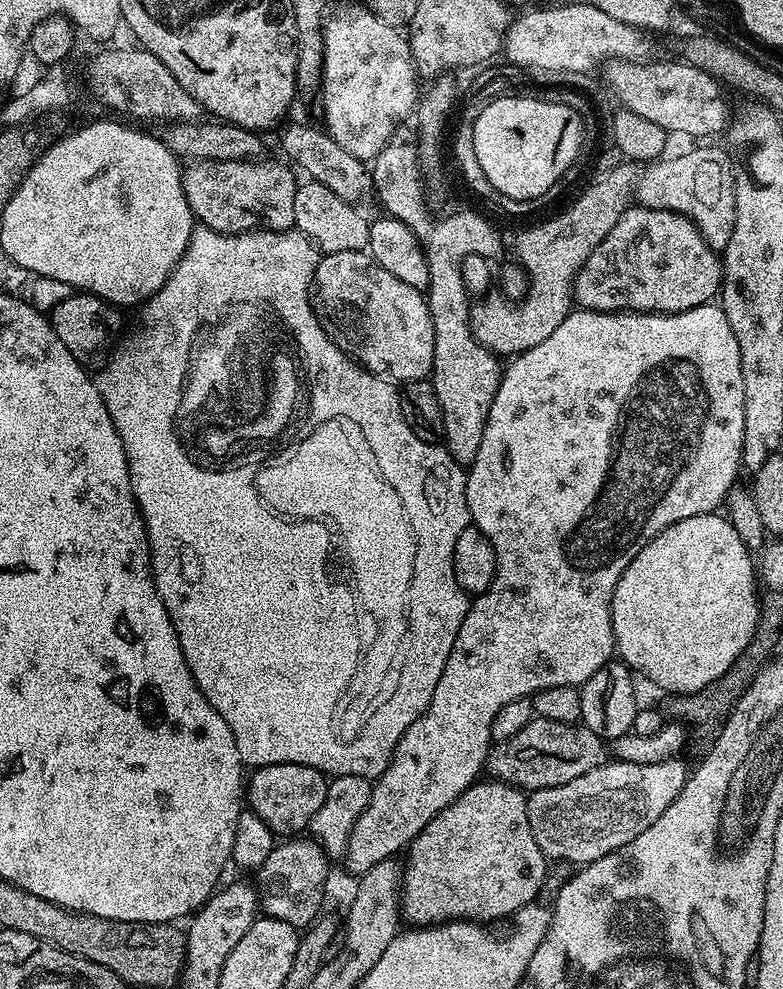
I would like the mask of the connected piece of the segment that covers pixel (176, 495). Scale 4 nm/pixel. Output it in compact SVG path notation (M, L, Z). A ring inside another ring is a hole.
M198 226L192 231L190 242L186 246L182 258L176 263L176 268L170 274L170 278L156 291L155 296L149 298L143 305L144 325L125 342L124 348L113 347L111 349L113 352L112 357L108 360L108 365L100 373L95 373L94 379L102 394L102 402L106 402L106 410L110 410L110 418L118 430L118 438L122 438L122 446L126 450L128 469L132 475L134 498L138 502L140 513L144 515L144 525L148 531L148 545L152 555L152 577L156 583L156 589L170 614L170 622L178 634L178 642L182 646L186 666L190 666L190 674L194 678L198 690L202 690L206 702L210 702L210 706L214 706L214 710L218 710L218 714L222 714L226 726L230 726L230 734L234 734L234 746L238 746L240 763L252 770L265 768L271 764L306 763L329 777L354 774L355 776L379 778L388 769L394 750L400 739L406 734L406 730L410 730L410 726L430 706L430 698L434 698L434 686L438 686L438 678L442 678L442 670L446 670L446 660L450 658L450 650L454 650L458 630L468 613L469 593L462 591L454 578L454 558L458 555L459 549L456 547L460 544L460 535L470 528L468 503L466 502L468 478L465 469L448 453L447 448L439 443L422 442L422 438L418 438L418 434L414 434L414 430L410 430L406 418L402 418L402 406L397 385L383 376L375 376L374 373L367 372L333 342L310 299L320 257L321 253L316 245L295 230L287 232L257 230L229 234ZM252 464L260 464L259 502L256 500L256 492L252 492L252 472L256 472L256 468L252 468Z

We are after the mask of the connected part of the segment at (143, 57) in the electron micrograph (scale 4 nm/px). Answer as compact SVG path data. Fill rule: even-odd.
M139 46L132 48L112 48L104 52L92 64L92 92L108 108L116 112L125 112L133 121L136 120L166 120L164 122L199 121L202 116L202 109L199 102L190 98L182 86L178 86L178 78L154 58L154 54L145 52Z

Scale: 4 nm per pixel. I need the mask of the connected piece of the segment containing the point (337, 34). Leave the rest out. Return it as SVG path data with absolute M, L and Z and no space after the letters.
M363 6L338 9L322 27L324 79L318 99L324 103L323 127L354 158L371 162L418 103L418 73L408 37Z

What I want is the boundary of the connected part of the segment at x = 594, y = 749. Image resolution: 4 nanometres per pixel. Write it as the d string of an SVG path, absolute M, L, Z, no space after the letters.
M536 716L513 738L493 743L488 749L486 772L493 780L534 793L539 788L574 782L574 778L582 778L582 774L590 774L590 770L602 766L609 756L610 748L604 738L583 724L554 722Z

